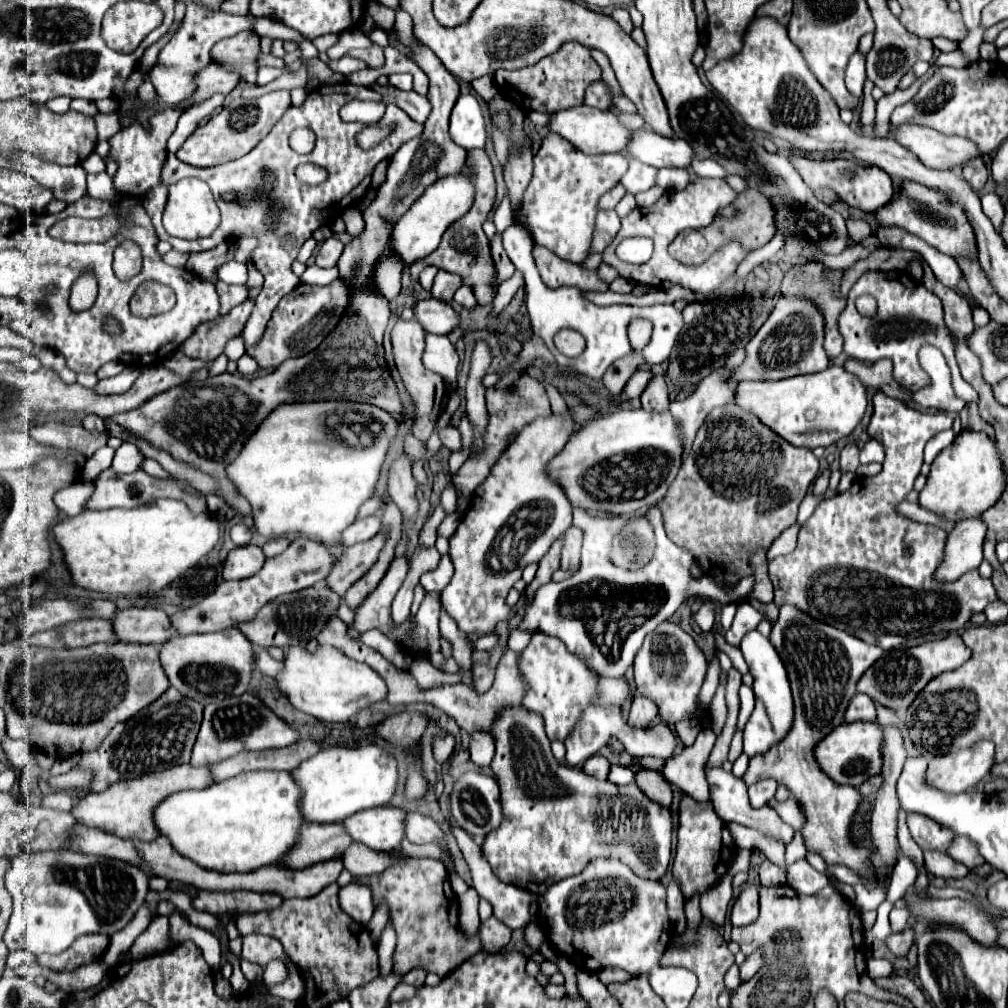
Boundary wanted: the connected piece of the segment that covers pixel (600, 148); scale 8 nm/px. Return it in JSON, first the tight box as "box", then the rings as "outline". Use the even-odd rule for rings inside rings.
{"box":[548,106,632,154],"outline":[[[578,106],[572,110],[562,110],[562,112],[554,112],[552,120],[548,124],[548,128],[556,134],[560,134],[562,138],[566,138],[568,142],[572,142],[578,150],[582,150],[584,154],[606,154],[606,152],[622,152],[630,138],[632,138],[632,130],[626,128],[620,118],[618,118],[618,110],[596,110],[596,108],[588,108],[588,106]]]}

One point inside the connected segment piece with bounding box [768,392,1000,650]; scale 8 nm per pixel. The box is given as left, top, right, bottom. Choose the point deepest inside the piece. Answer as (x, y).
(861, 566)

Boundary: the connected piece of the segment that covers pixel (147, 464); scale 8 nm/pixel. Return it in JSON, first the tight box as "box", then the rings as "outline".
{"box":[142,458,172,478],"outline":[[[146,458],[142,464],[144,464],[142,470],[148,472],[150,476],[156,476],[156,478],[172,478],[172,476],[170,476],[170,474],[168,474],[168,472],[166,472],[166,470],[156,462],[156,460]]]}

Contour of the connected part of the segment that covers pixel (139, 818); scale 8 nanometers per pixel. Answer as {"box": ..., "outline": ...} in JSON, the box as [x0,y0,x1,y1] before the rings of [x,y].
{"box":[72,766,214,840],"outline":[[[172,766],[168,770],[146,774],[144,778],[136,778],[132,782],[118,782],[116,786],[110,786],[106,792],[90,792],[86,794],[78,806],[72,808],[72,814],[76,822],[84,822],[88,826],[100,826],[102,830],[108,830],[116,834],[118,838],[144,838],[144,840],[156,840],[160,836],[160,830],[156,830],[154,824],[154,810],[156,806],[166,800],[168,796],[182,792],[182,790],[202,790],[214,784],[210,766]]]}

